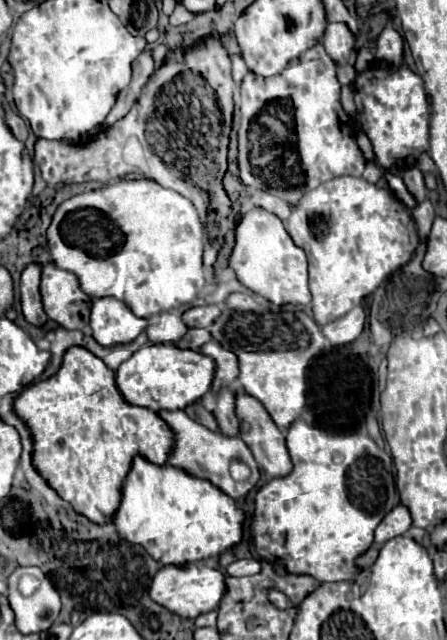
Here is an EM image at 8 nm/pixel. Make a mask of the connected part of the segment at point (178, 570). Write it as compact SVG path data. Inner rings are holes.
M187 563L185 567L165 565L157 575L153 577L153 583L149 585L149 597L155 603L161 603L171 613L177 613L185 619L195 619L201 613L213 611L219 607L219 601L225 595L225 575L219 569L207 567L205 563Z

